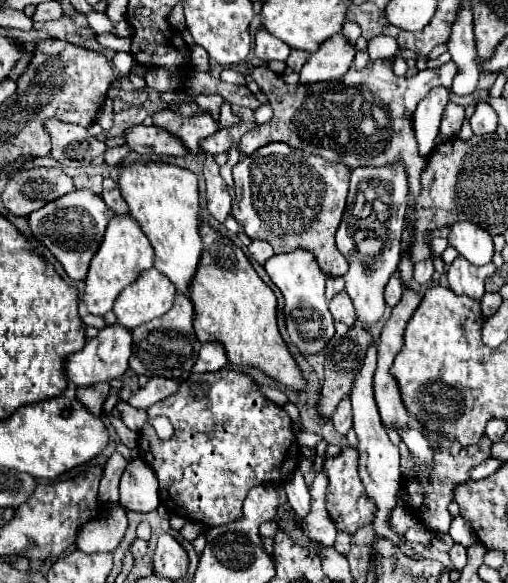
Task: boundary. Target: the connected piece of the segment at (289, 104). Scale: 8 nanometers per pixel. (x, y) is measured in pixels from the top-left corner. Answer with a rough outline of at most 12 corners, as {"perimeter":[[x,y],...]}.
{"perimeter":[[377,59],[337,81],[249,75],[273,107],[241,137],[349,169],[403,163],[407,207],[421,173],[411,115],[453,61],[397,77]]}

